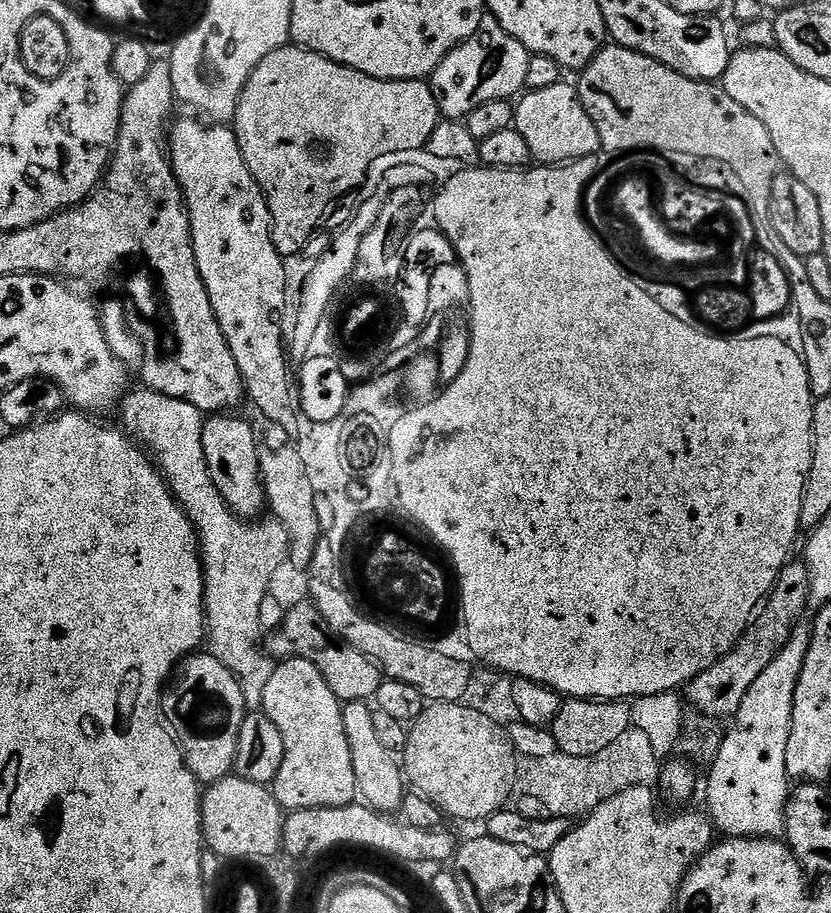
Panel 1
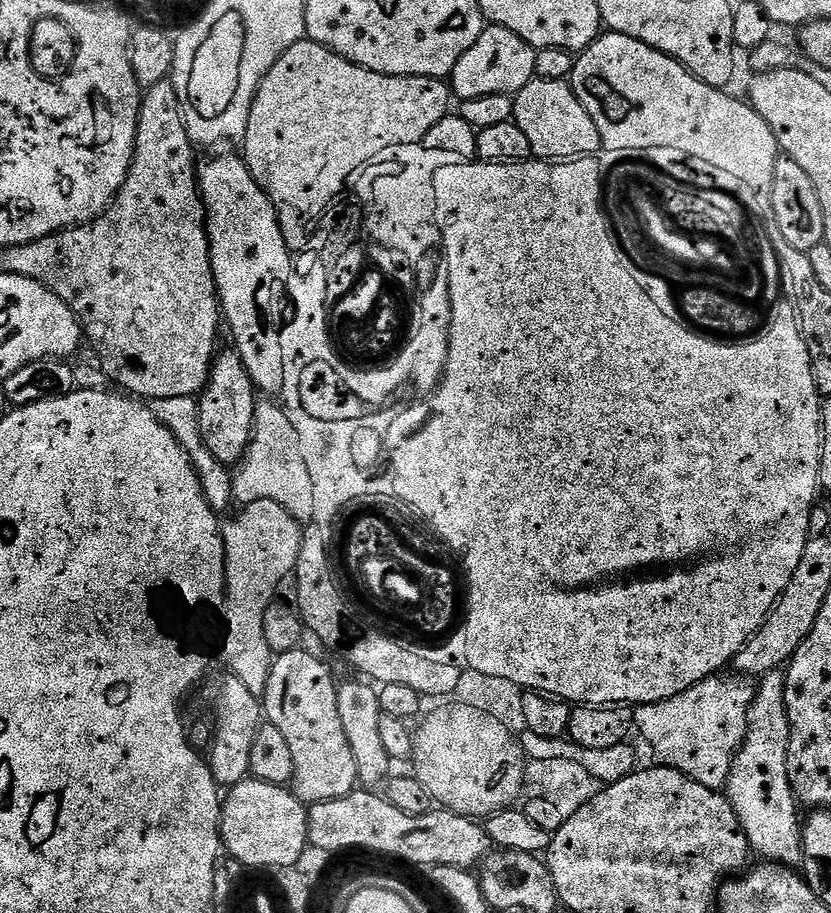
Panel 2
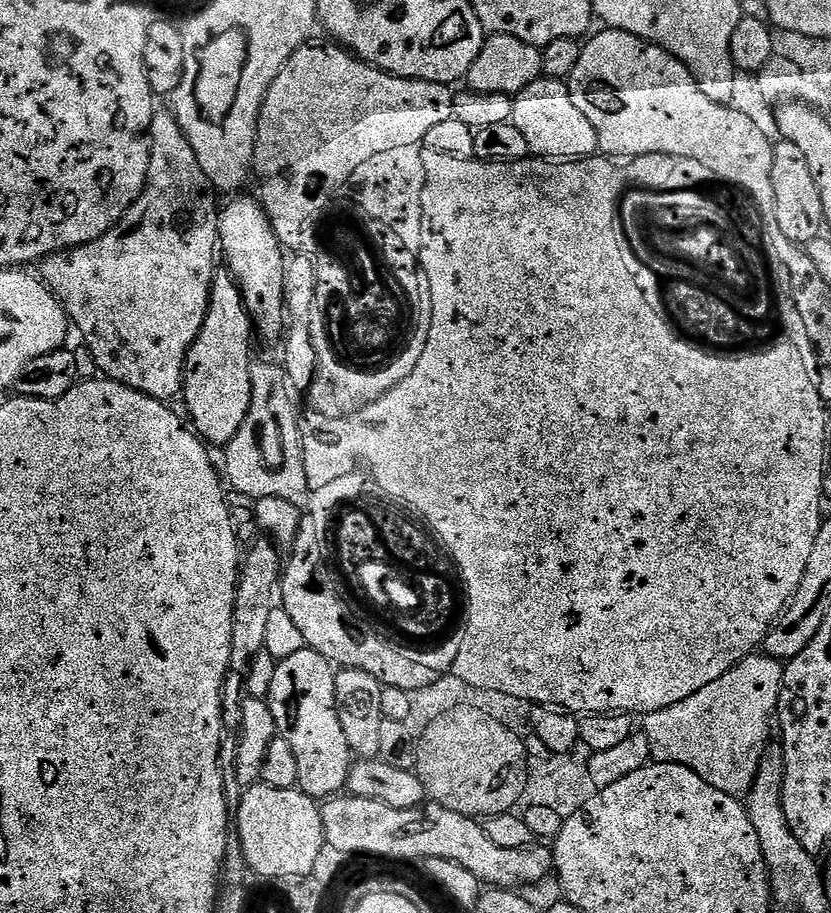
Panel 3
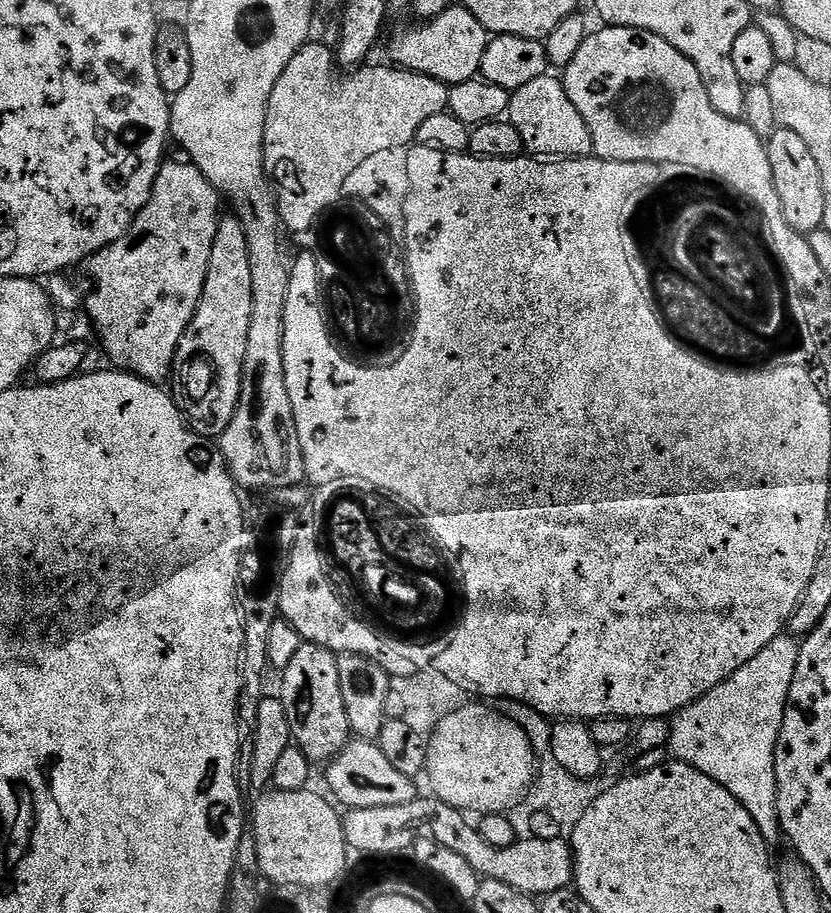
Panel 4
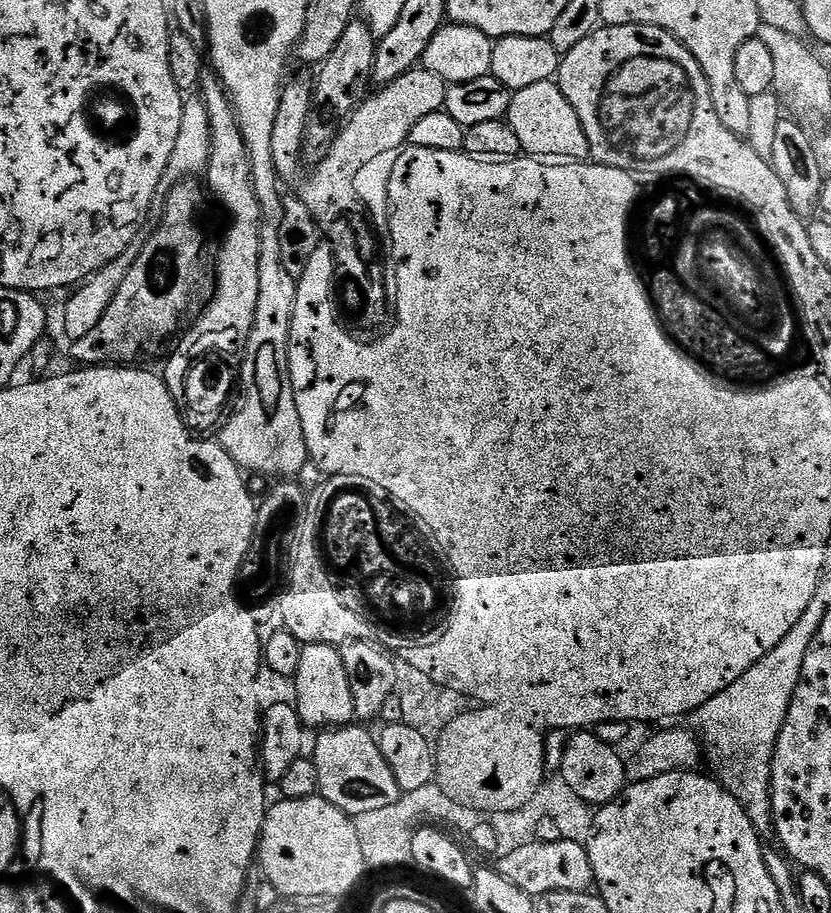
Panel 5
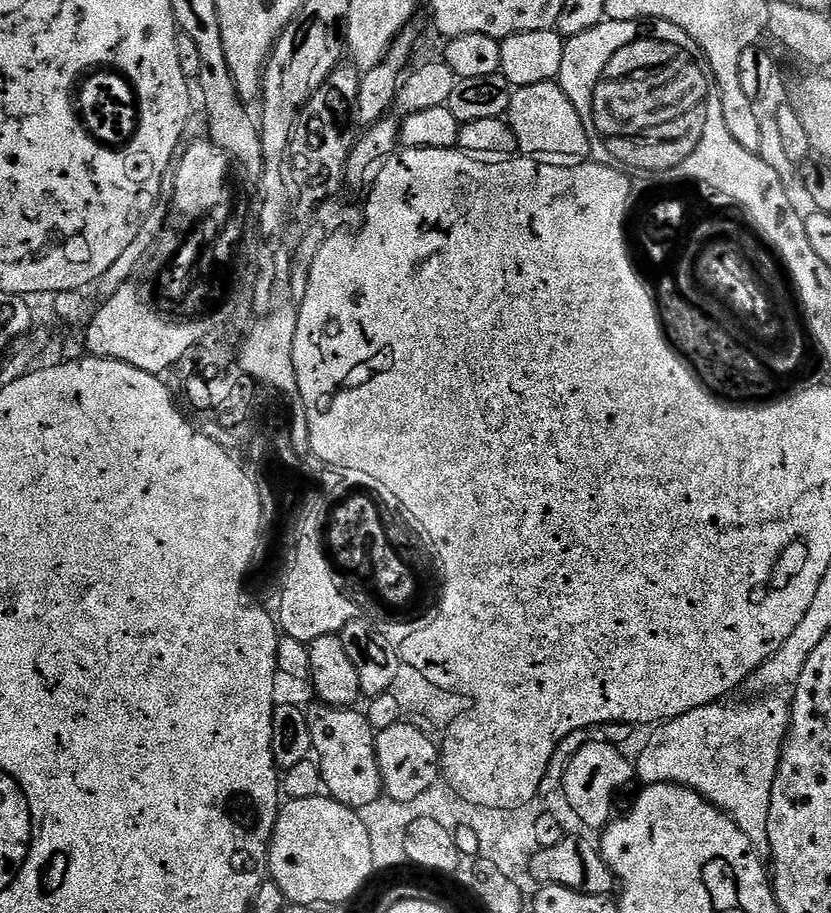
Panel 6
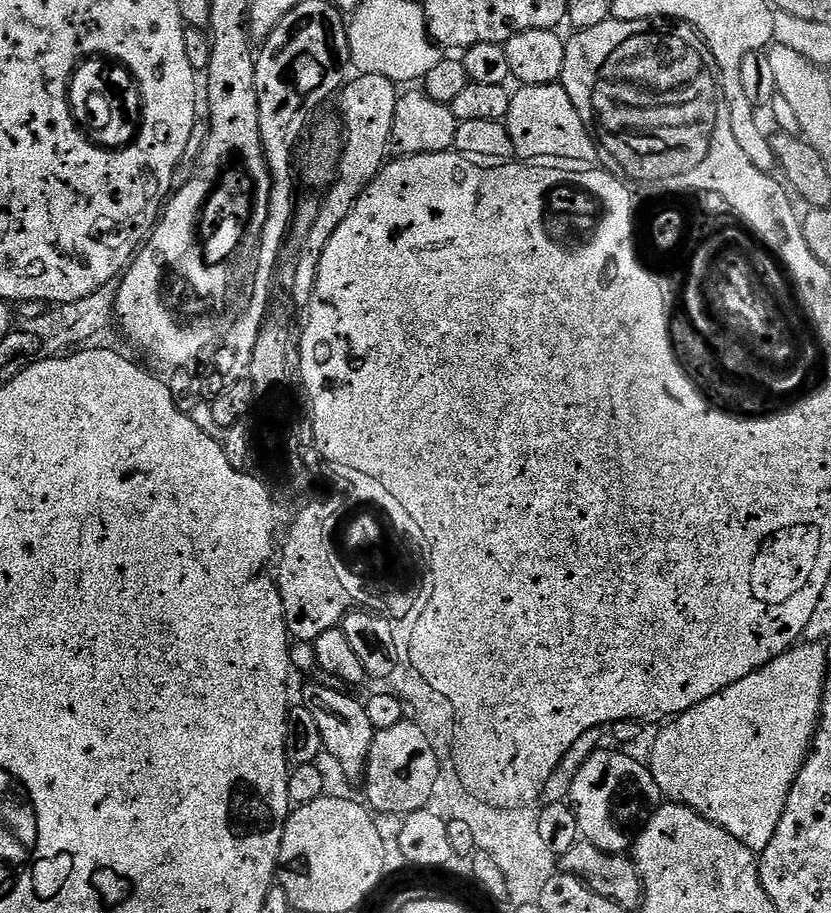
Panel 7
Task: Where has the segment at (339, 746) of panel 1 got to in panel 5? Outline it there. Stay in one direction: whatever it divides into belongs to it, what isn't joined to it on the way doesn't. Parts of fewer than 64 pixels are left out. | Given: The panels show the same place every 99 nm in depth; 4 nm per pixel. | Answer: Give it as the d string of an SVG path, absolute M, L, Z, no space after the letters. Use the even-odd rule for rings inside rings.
M306 644L300 649L301 658L294 677L296 700L294 707L300 720L309 729L328 730L333 726L353 723L356 711L350 694L350 678L346 678L346 666L342 666L339 647L330 644Z

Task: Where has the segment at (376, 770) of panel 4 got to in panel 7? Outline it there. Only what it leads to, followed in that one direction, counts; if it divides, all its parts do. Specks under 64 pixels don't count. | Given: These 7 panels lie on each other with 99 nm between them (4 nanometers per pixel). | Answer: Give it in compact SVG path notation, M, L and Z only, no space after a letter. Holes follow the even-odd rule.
M308 684L304 688L303 707L314 714L314 722L318 722L318 730L322 730L324 752L336 759L336 764L348 776L363 777L364 768L368 764L368 755L372 740L377 731L370 726L370 718L366 715L363 703L352 696L347 696L339 687L327 688L324 684Z

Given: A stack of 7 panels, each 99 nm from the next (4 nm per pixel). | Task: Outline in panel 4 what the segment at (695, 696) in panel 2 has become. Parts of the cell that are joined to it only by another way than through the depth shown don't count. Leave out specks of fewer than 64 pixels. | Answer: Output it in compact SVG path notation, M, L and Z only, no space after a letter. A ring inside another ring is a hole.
M782 634L774 638L766 650L754 654L730 678L671 717L666 745L671 759L702 770L706 778L714 778L718 786L730 790L746 814L754 818L754 826L769 846L782 840L776 801L776 747L799 653L797 637Z

